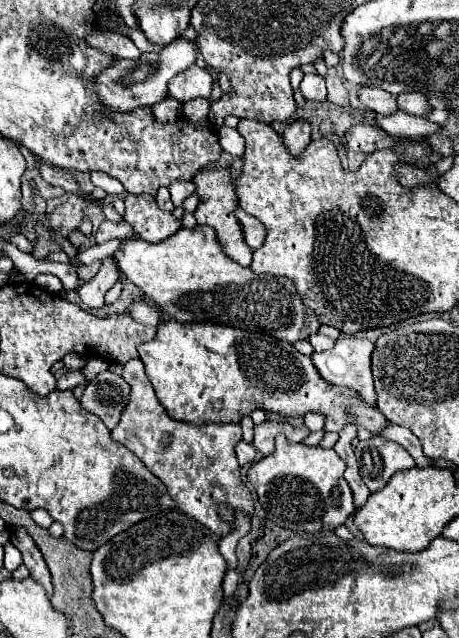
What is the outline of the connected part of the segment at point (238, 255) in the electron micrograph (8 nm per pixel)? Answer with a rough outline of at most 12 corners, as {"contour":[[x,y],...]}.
{"contour":[[229,168],[201,170],[193,182],[205,190],[197,224],[215,228],[231,260],[251,266],[235,218],[237,194]]}

